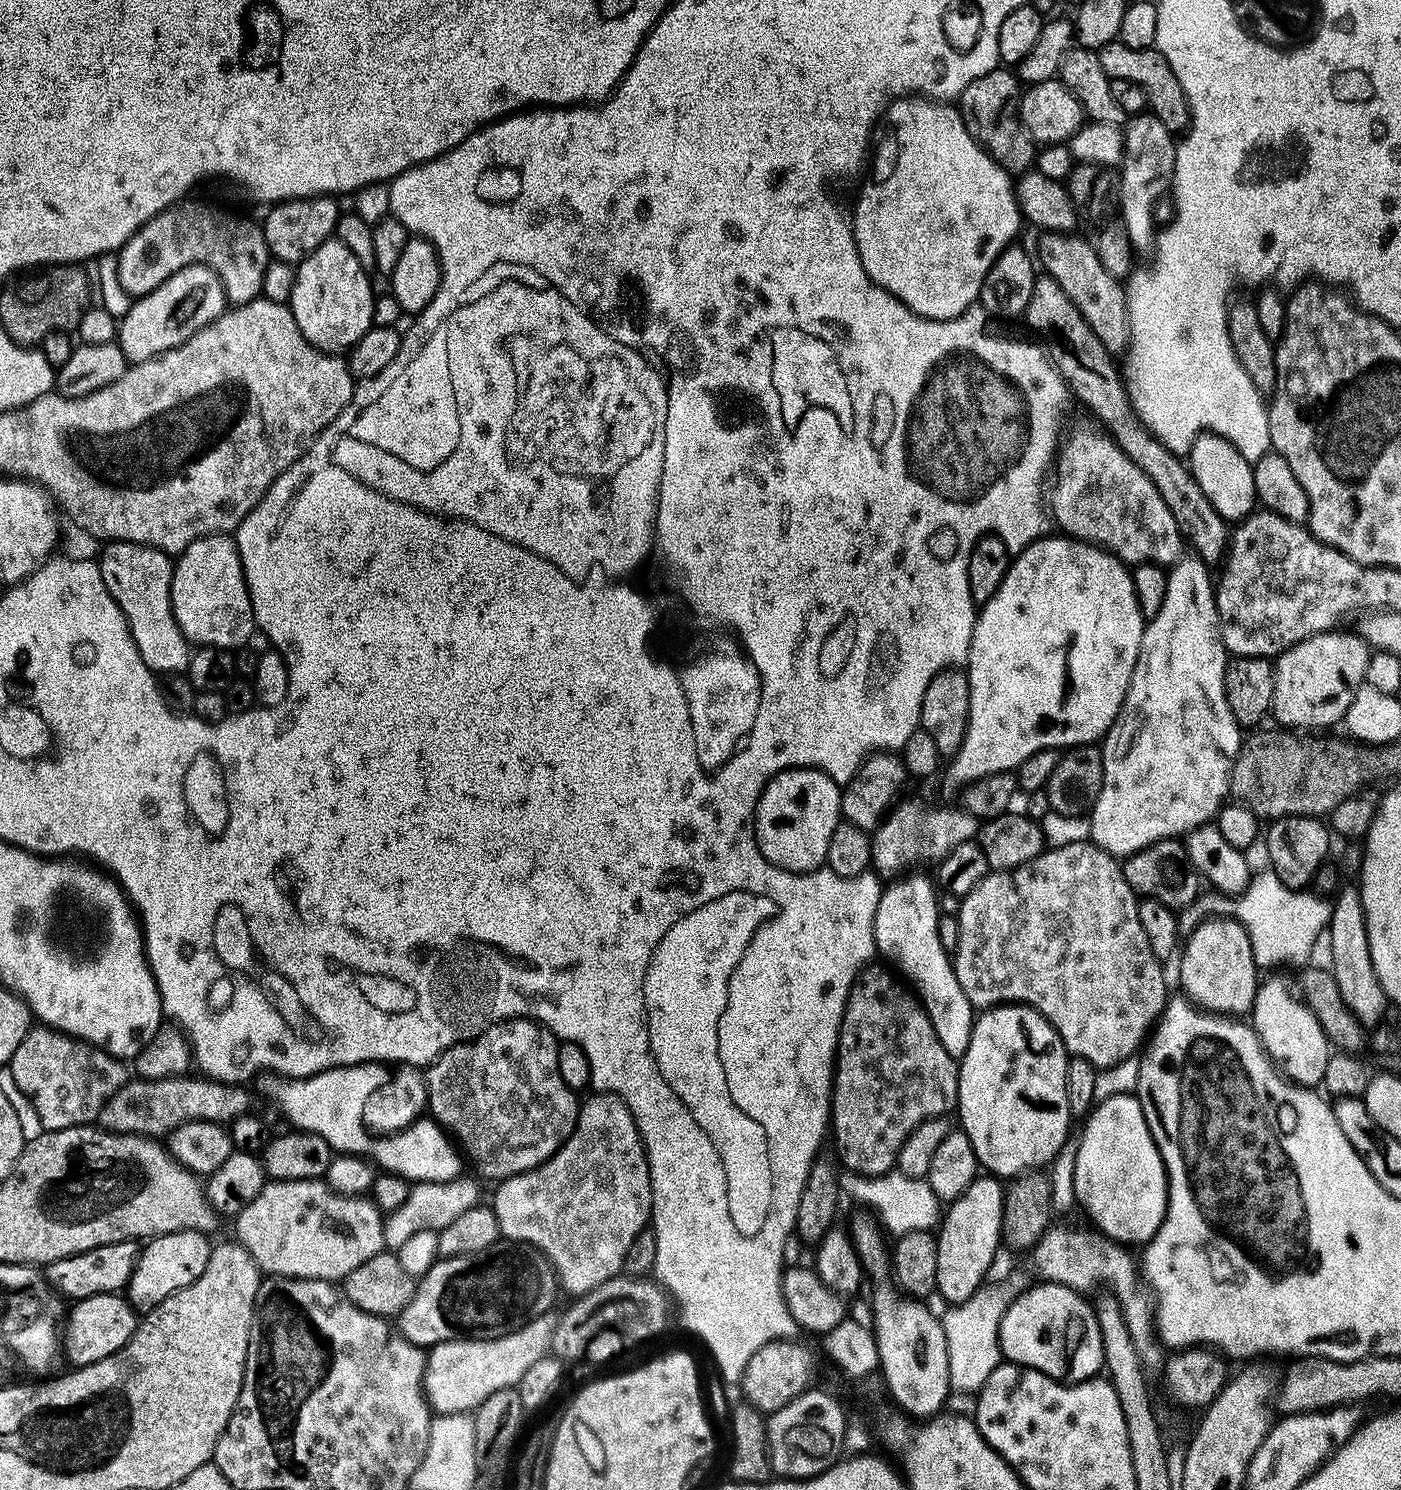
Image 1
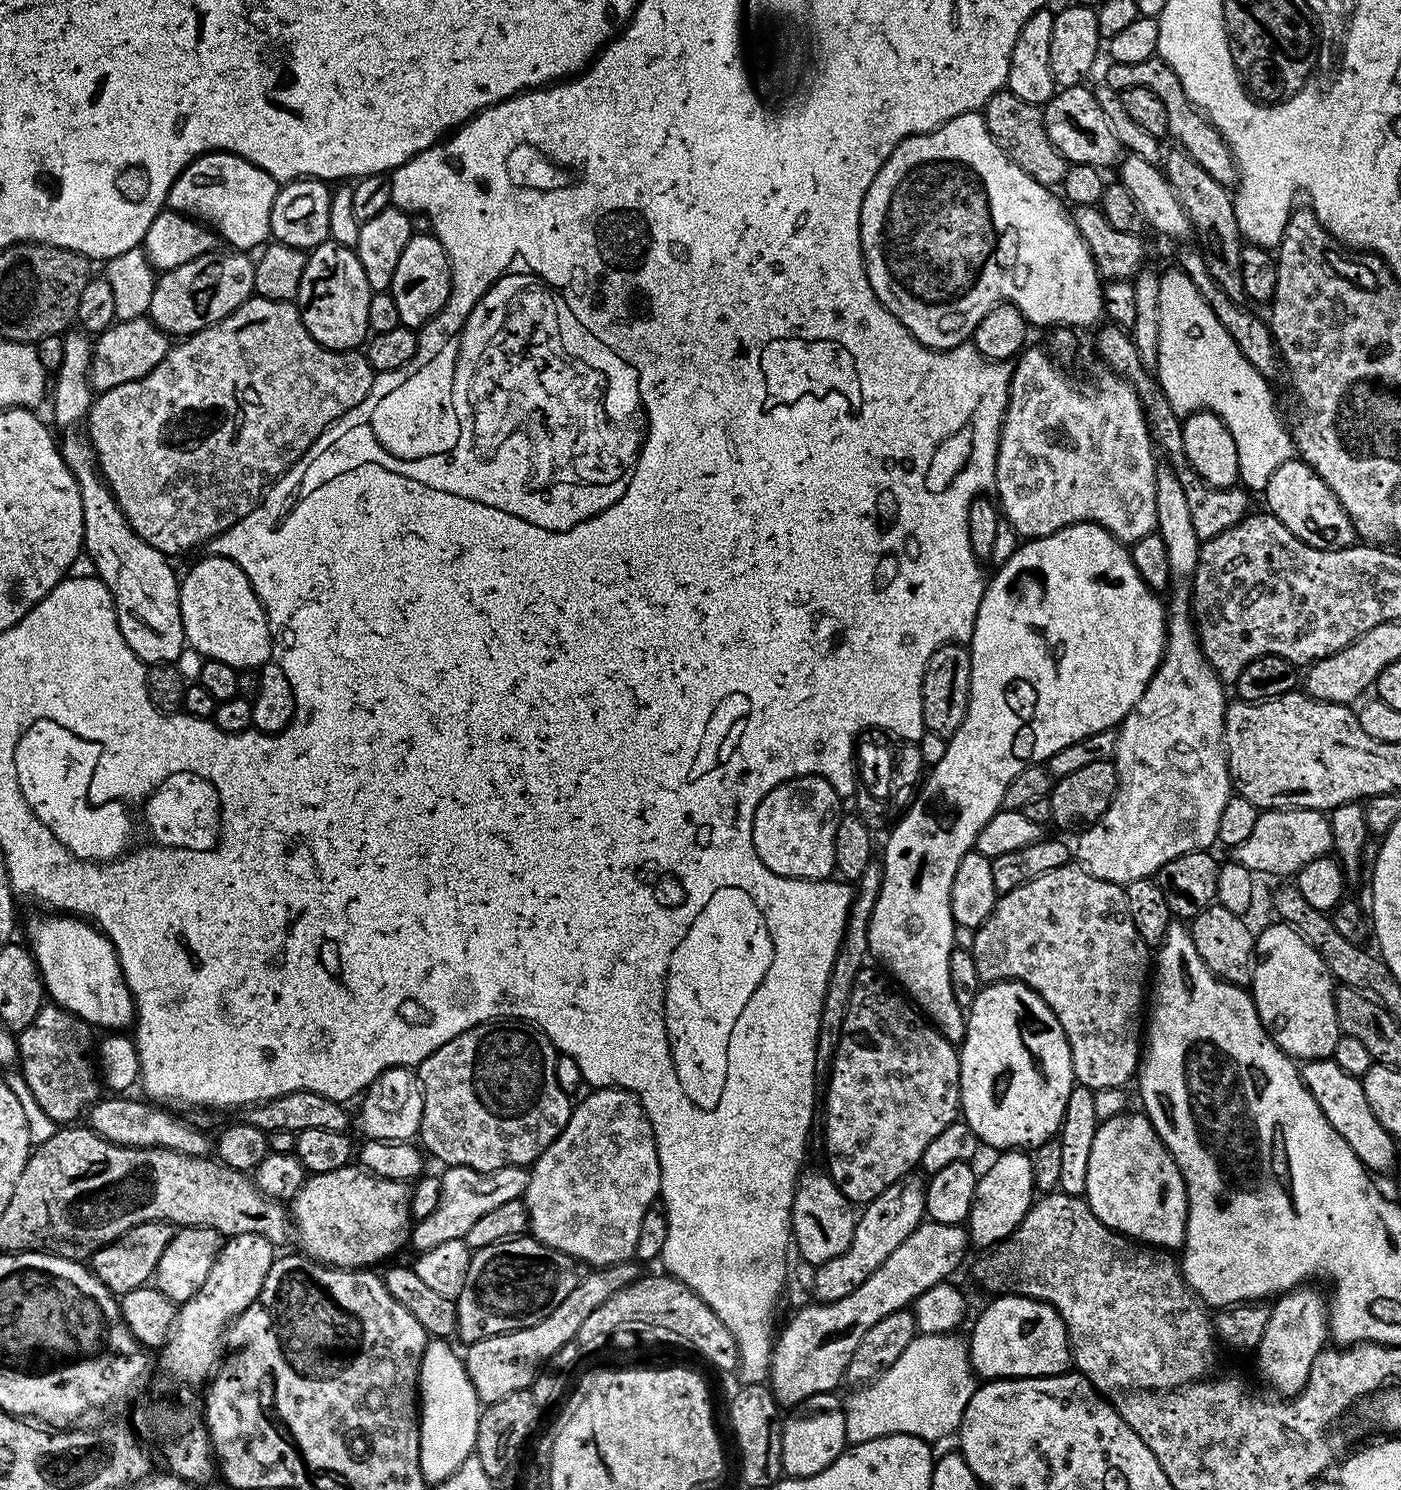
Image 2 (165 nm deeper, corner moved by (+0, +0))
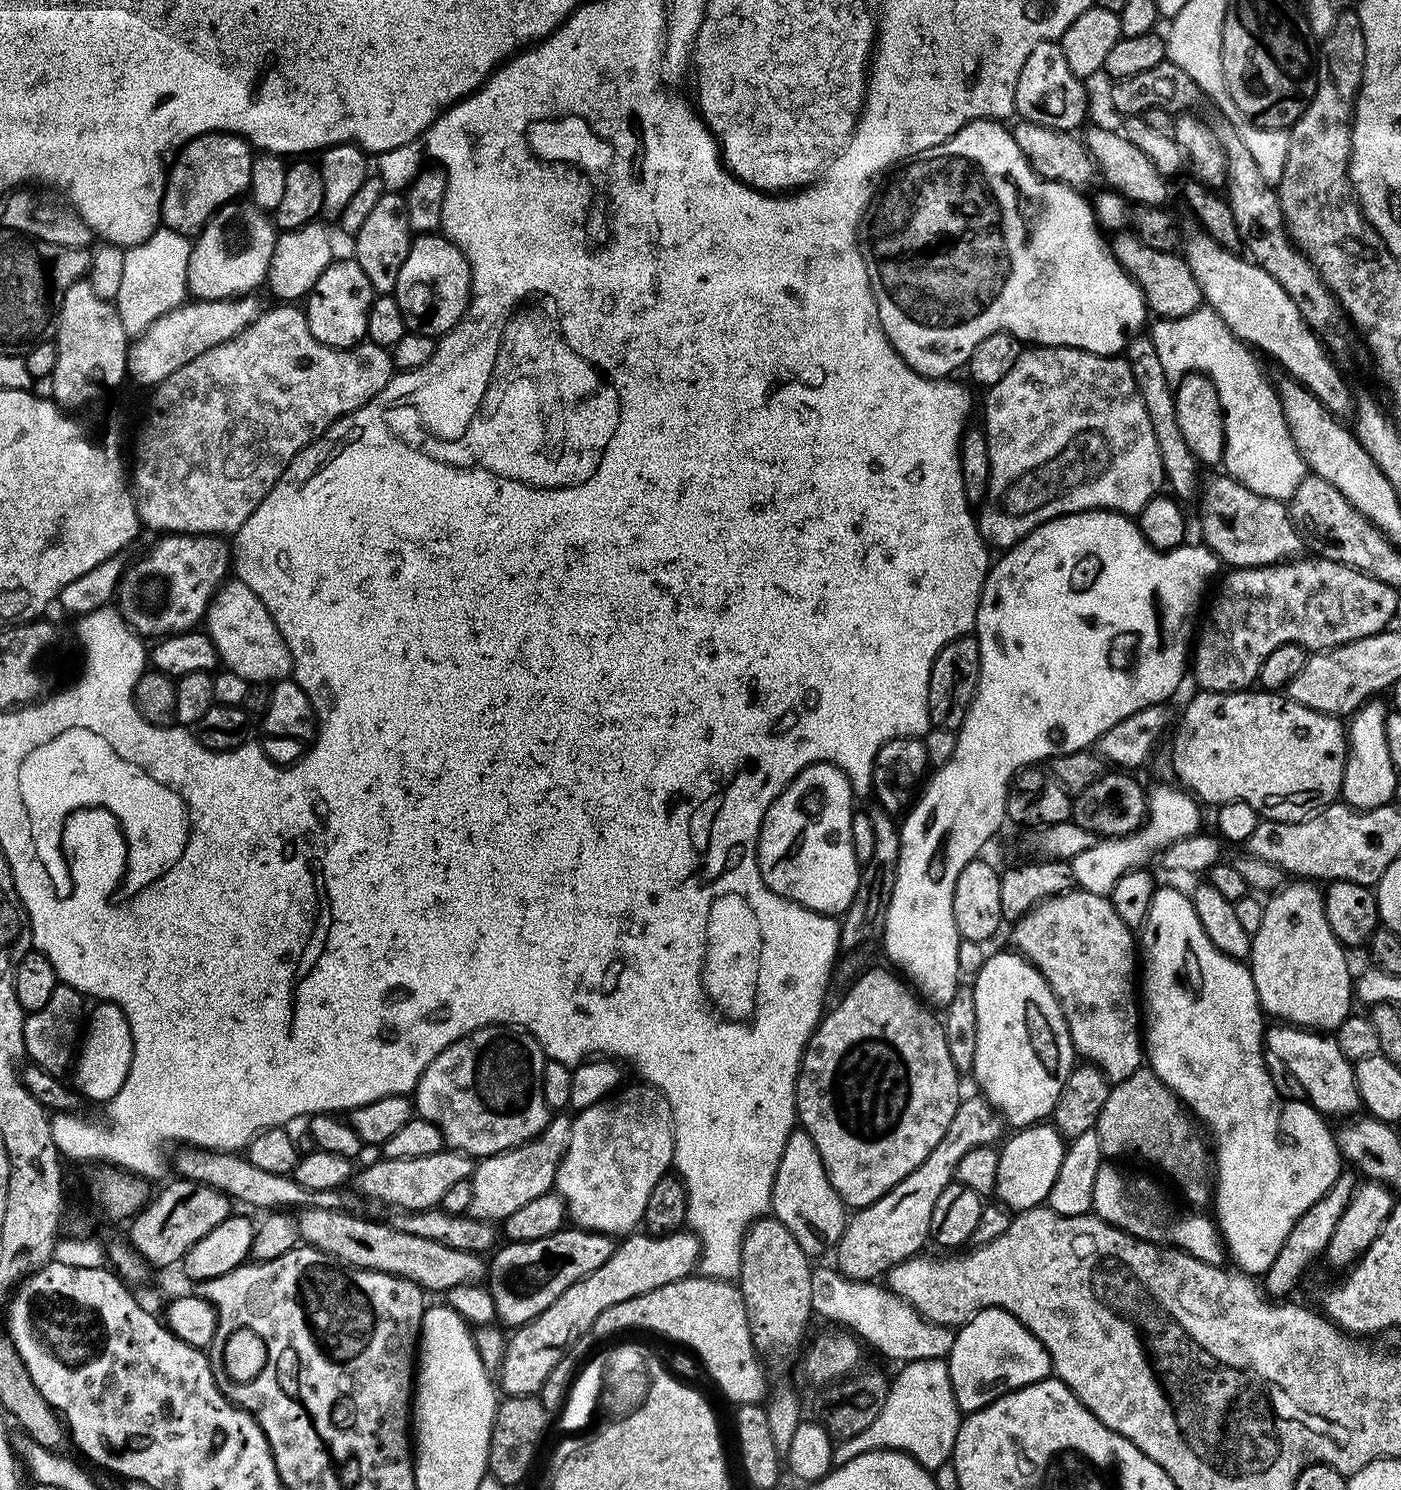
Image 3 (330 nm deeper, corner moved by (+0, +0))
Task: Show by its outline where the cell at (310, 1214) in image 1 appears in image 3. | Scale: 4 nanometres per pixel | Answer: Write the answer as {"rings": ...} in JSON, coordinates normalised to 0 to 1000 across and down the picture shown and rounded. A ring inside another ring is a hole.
{"rings":[[[325,772],[304,774],[304,777],[269,777],[257,789],[257,800],[271,808],[283,808],[280,809],[290,813],[300,813],[313,809],[315,801],[326,793],[335,791],[338,783],[338,777]]]}

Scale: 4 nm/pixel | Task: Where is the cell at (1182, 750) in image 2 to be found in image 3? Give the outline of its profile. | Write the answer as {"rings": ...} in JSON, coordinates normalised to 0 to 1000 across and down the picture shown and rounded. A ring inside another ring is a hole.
{"rings":[[[825,529],[823,532],[822,530],[819,532],[819,544],[813,558],[808,558],[805,561],[783,563],[780,569],[767,575],[764,579],[765,590],[769,597],[778,600],[793,602],[795,592],[798,592],[801,587],[808,585],[810,583],[817,582],[820,579],[819,577],[824,578],[828,572],[838,565],[847,561],[853,561],[857,558],[857,540],[854,535],[847,531],[837,529]]]}

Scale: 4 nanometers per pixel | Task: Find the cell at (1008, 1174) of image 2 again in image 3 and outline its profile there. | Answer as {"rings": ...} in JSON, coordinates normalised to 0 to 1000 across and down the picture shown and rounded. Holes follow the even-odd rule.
{"rings":[[[748,753],[737,754],[722,761],[723,762],[719,766],[716,766],[717,770],[713,771],[709,803],[717,811],[727,814],[744,809],[747,806],[749,796],[752,796],[752,791],[755,791],[755,783],[758,783],[761,766],[756,758]]]}

